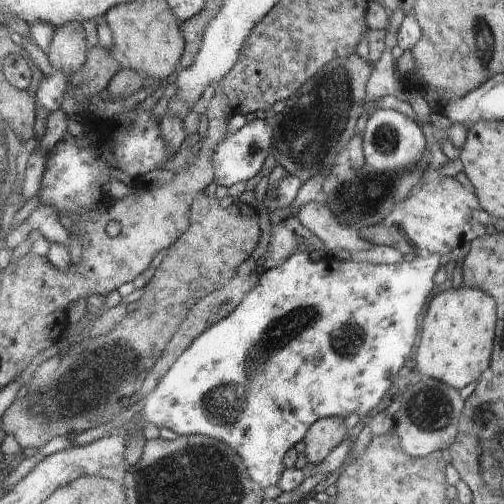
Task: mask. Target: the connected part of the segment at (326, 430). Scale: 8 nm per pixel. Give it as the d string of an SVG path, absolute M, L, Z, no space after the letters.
M340 418L322 419L310 428L305 435L304 458L310 466L318 466L324 458L336 449L346 436L344 422Z

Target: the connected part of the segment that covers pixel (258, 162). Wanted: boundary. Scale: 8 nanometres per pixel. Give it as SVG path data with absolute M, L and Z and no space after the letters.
M250 118L240 130L227 136L215 157L215 183L224 187L234 186L237 182L248 181L261 173L268 157L273 154L273 130L270 122Z

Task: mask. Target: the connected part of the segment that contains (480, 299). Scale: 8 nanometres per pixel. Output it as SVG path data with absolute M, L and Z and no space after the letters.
M461 285L438 294L431 300L422 320L422 342L416 350L416 366L428 378L436 379L461 391L490 365L494 326L497 324L496 304L492 296L478 288Z

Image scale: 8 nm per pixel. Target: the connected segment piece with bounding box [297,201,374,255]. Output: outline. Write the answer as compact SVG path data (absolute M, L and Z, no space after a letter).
M318 201L303 205L297 217L302 226L308 228L322 241L330 254L342 249L356 255L359 251L374 246L369 241L363 240L358 231L342 223L338 216Z

